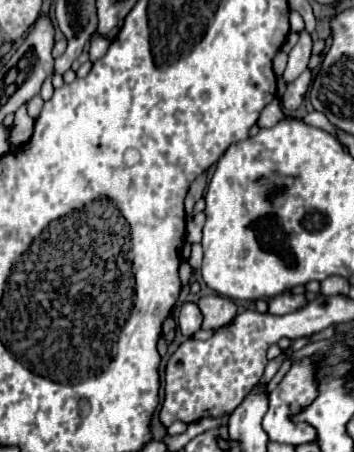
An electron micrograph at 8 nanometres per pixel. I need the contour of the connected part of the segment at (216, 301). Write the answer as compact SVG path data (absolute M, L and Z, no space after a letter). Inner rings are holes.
M207 295L197 301L203 313L203 329L217 329L229 323L237 315L237 307L231 299L221 295Z

